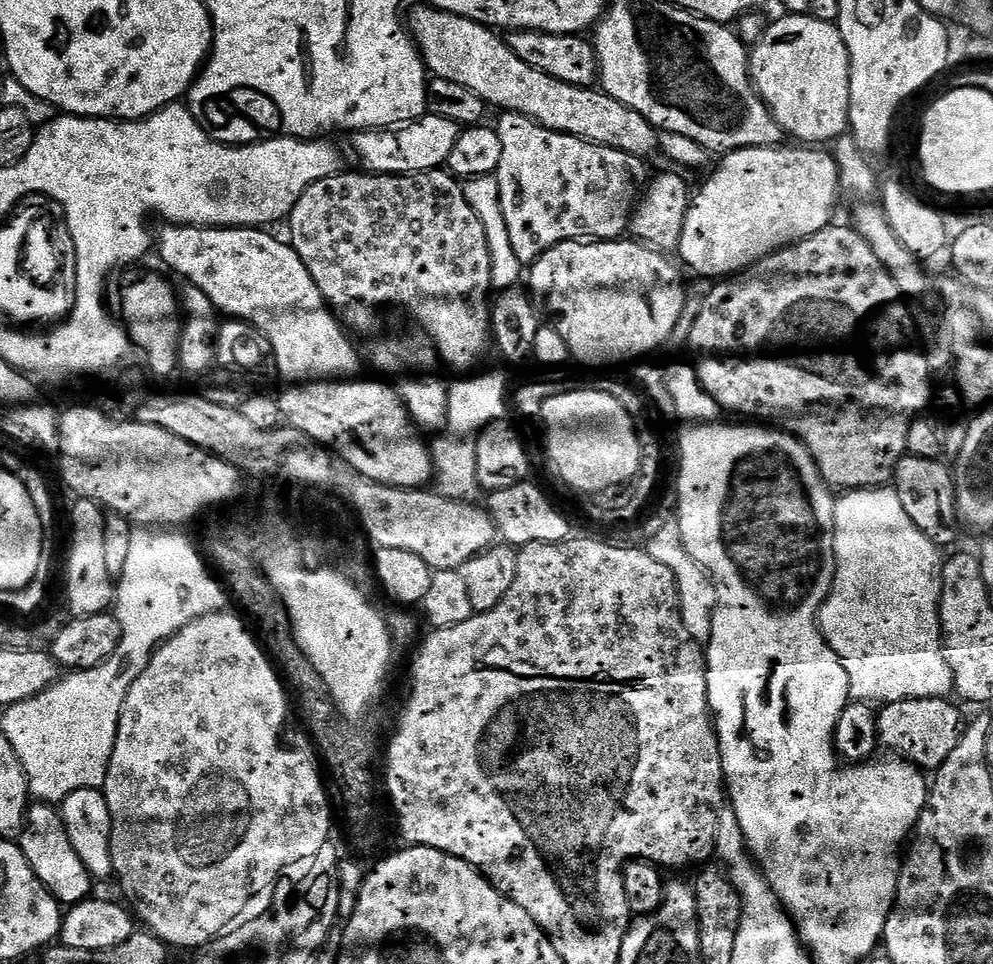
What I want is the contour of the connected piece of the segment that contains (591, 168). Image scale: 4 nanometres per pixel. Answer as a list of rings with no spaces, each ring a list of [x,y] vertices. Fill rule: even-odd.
[[[504,112],[501,117],[494,127],[502,142],[502,162],[498,162],[494,175],[500,187],[501,210],[510,243],[524,266],[531,266],[543,252],[567,240],[618,240],[629,231],[642,192],[636,185],[637,161],[633,157],[622,150],[544,128],[537,120],[517,112]]]

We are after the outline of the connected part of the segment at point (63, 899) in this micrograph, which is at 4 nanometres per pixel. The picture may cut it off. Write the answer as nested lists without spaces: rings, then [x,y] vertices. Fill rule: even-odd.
[[[43,802],[33,803],[24,818],[24,831],[20,833],[18,843],[34,874],[38,874],[38,878],[52,891],[61,905],[71,906],[93,895],[94,877],[88,873],[82,858],[78,858],[74,850],[59,807]]]

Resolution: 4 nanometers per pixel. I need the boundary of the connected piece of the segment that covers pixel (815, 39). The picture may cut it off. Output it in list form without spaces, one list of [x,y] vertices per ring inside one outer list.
[[[784,14],[781,20],[773,24],[771,21],[765,27],[760,41],[751,45],[750,52],[752,57],[748,60],[747,71],[750,73],[751,87],[789,137],[797,136],[800,139],[797,141],[808,146],[820,146],[823,140],[832,140],[843,132],[845,135],[849,114],[851,60],[839,25],[814,18],[812,14]]]

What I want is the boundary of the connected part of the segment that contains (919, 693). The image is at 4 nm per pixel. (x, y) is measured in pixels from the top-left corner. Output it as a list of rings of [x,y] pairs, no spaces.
[[[877,486],[874,488],[861,488],[848,490],[837,499],[834,510],[834,554],[836,555],[836,577],[832,583],[832,592],[824,605],[820,607],[818,623],[824,641],[840,656],[842,666],[850,682],[850,696],[856,702],[875,702],[877,705],[893,704],[899,700],[910,698],[926,698],[927,696],[947,697],[953,691],[952,671],[944,653],[944,641],[940,631],[940,570],[942,567],[941,549],[932,543],[914,522],[910,522],[910,514],[902,507],[895,487]]]

